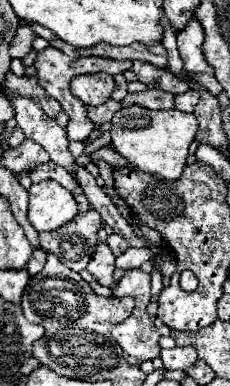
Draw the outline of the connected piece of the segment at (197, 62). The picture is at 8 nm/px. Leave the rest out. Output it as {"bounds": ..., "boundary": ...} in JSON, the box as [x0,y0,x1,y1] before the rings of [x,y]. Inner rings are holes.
{"bounds":[178,17,214,75],"boundary":[[[192,17],[188,27],[178,33],[178,51],[180,51],[180,57],[184,61],[184,69],[188,73],[208,73],[208,75],[212,75],[214,69],[204,59],[202,43],[204,43],[204,31],[198,25],[198,21]]]}

